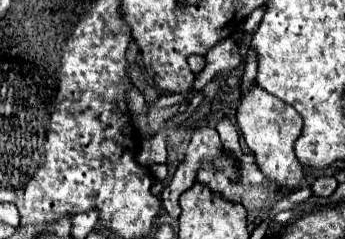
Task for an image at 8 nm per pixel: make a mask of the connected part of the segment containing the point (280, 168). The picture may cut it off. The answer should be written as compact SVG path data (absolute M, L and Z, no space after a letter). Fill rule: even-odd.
M252 87L250 91L240 93L240 101L236 107L236 121L238 121L238 127L242 129L246 145L256 155L256 163L262 169L262 173L268 179L278 181L280 185L300 187L304 173L302 173L300 161L296 161L296 155L294 155L294 141L300 135L302 119L296 113L296 109L276 99L268 91L260 87Z

